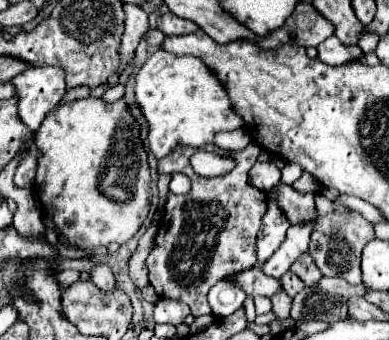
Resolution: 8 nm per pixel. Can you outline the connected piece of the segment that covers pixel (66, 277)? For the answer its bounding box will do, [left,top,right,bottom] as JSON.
[56,269,80,287]

